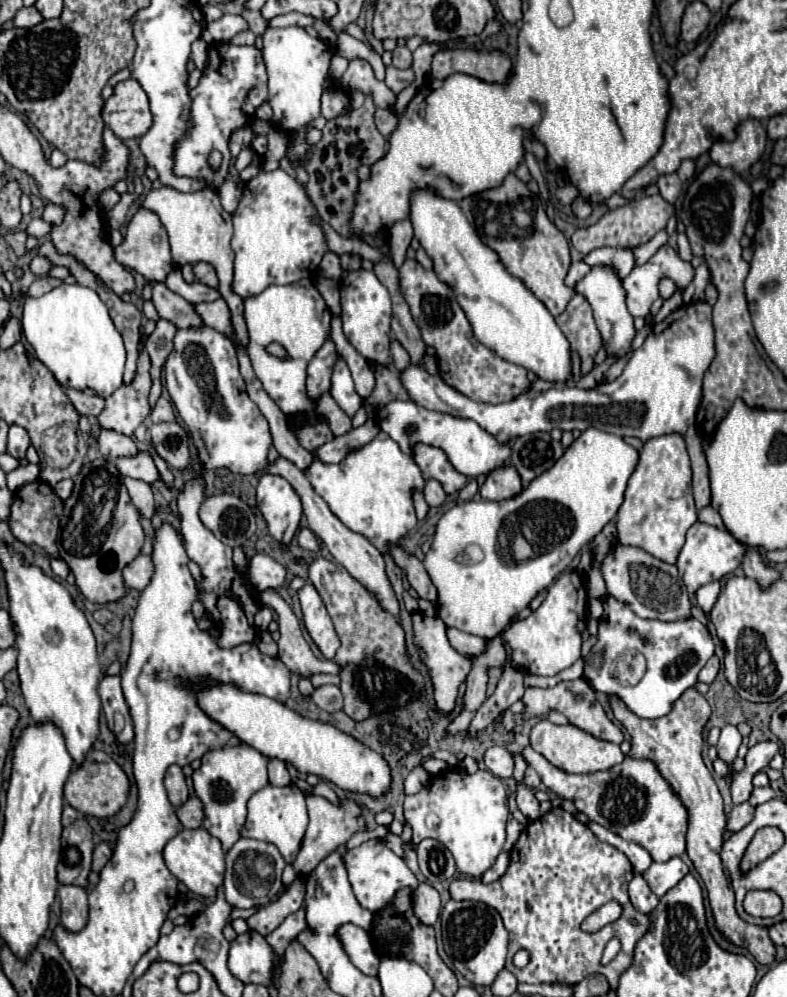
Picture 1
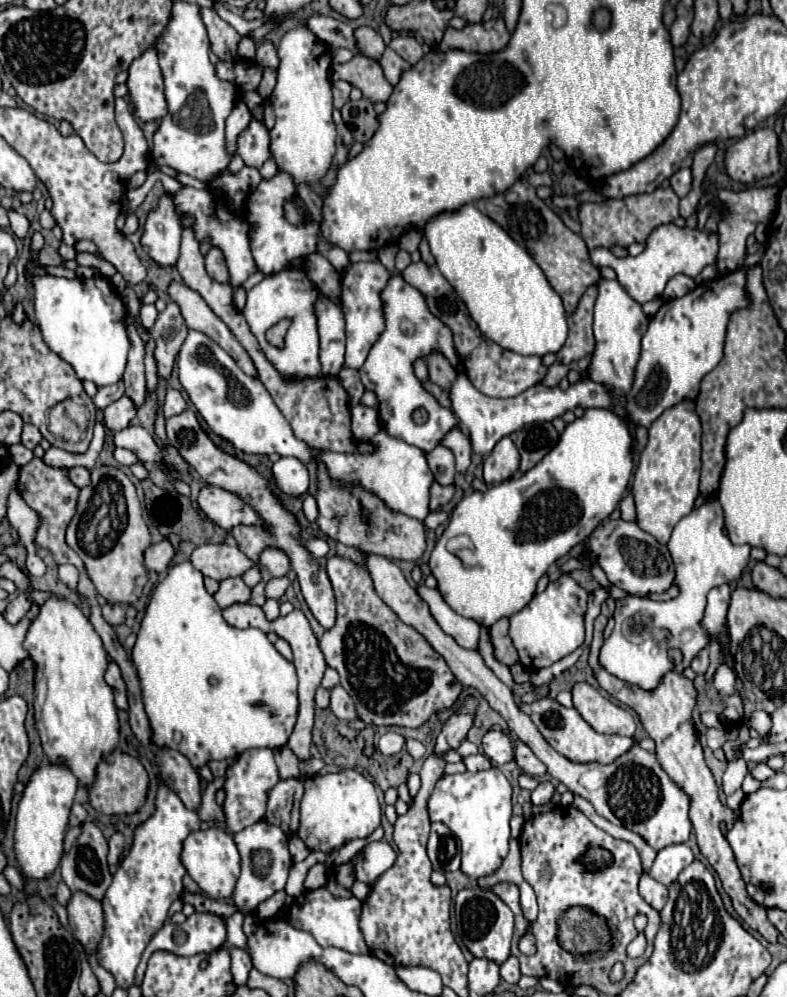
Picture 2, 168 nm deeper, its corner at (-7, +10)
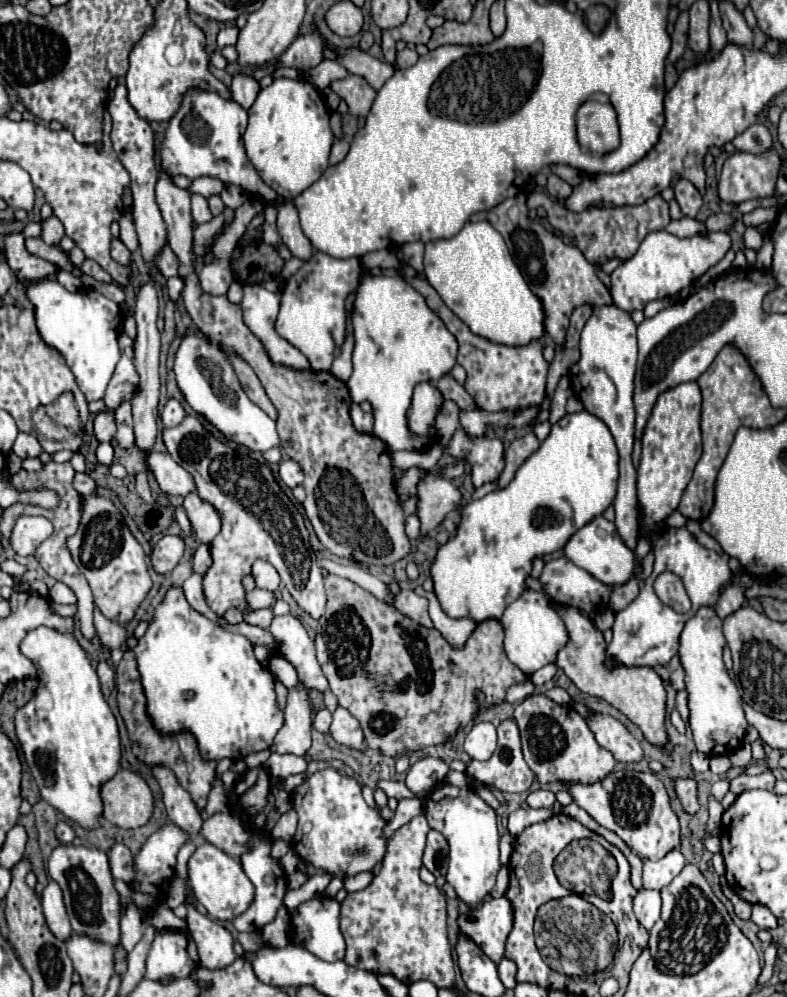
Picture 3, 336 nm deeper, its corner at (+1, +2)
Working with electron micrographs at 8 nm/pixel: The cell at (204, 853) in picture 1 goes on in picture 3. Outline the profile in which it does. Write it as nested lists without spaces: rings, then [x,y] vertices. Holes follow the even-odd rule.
[[[209,842],[197,846],[193,856],[189,858],[189,888],[193,896],[207,908],[209,916],[217,920],[233,920],[233,916],[245,912],[245,908],[253,900],[253,884],[245,876],[239,860]]]

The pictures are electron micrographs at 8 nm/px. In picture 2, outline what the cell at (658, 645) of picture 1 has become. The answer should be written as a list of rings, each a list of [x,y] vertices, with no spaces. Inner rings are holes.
[[[709,500],[687,514],[673,528],[667,548],[673,556],[673,584],[679,586],[679,596],[669,602],[637,596],[617,600],[615,628],[605,640],[599,654],[599,662],[607,672],[645,690],[653,690],[661,682],[661,676],[669,670],[683,672],[691,664],[695,654],[709,644],[709,636],[699,626],[705,612],[705,596],[713,586],[739,580],[751,552],[751,546],[735,546],[723,534],[723,510],[719,506],[719,500]],[[673,650],[679,650],[681,658],[671,656]]]

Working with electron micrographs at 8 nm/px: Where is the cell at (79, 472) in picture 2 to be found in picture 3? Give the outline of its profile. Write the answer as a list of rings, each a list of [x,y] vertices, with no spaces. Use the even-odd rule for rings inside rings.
[[[75,474],[73,488],[75,488],[79,494],[87,496],[87,494],[93,494],[93,492],[95,492],[97,484],[95,484],[95,482],[93,482],[93,480],[91,480],[87,474]]]

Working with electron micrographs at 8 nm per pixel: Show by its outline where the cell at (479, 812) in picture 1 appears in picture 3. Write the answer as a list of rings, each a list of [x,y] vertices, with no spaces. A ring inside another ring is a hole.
[[[437,786],[425,800],[425,816],[429,826],[445,836],[449,842],[449,870],[447,882],[455,888],[459,898],[469,906],[477,906],[495,886],[499,862],[499,832],[495,810],[471,786]]]

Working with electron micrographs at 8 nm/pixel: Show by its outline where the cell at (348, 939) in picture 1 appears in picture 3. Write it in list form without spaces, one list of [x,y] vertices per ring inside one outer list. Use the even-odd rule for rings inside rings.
[[[315,896],[307,902],[303,902],[297,910],[291,914],[291,928],[293,928],[293,942],[313,952],[317,958],[335,962],[345,958],[345,938],[339,924],[339,902],[329,896]]]

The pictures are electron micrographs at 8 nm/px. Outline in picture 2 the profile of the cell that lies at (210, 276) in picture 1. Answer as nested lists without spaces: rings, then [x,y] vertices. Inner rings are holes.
[[[211,248],[209,254],[205,256],[207,262],[207,272],[213,280],[217,282],[229,282],[229,272],[227,272],[227,264],[225,264],[225,256],[219,248]]]

